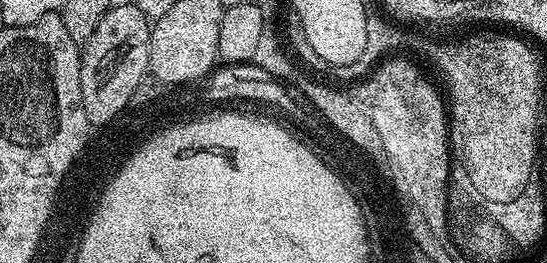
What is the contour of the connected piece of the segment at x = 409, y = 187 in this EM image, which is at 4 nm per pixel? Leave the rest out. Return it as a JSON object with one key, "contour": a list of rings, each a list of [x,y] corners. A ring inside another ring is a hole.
{"contour":[[[393,56],[388,60],[382,61],[380,65],[376,67],[364,79],[365,81],[365,94],[369,94],[369,98],[373,98],[373,122],[377,122],[377,129],[380,130],[380,135],[383,143],[385,143],[385,149],[382,150],[383,160],[389,165],[389,174],[393,177],[393,186],[414,206],[412,208],[415,211],[416,216],[421,218],[424,222],[424,228],[430,234],[433,234],[436,238],[444,239],[448,231],[448,188],[451,183],[451,146],[449,141],[449,132],[451,129],[450,123],[447,121],[447,102],[443,97],[442,91],[432,86],[427,79],[421,75],[421,70],[413,62],[408,62],[408,57],[405,56]]]}

